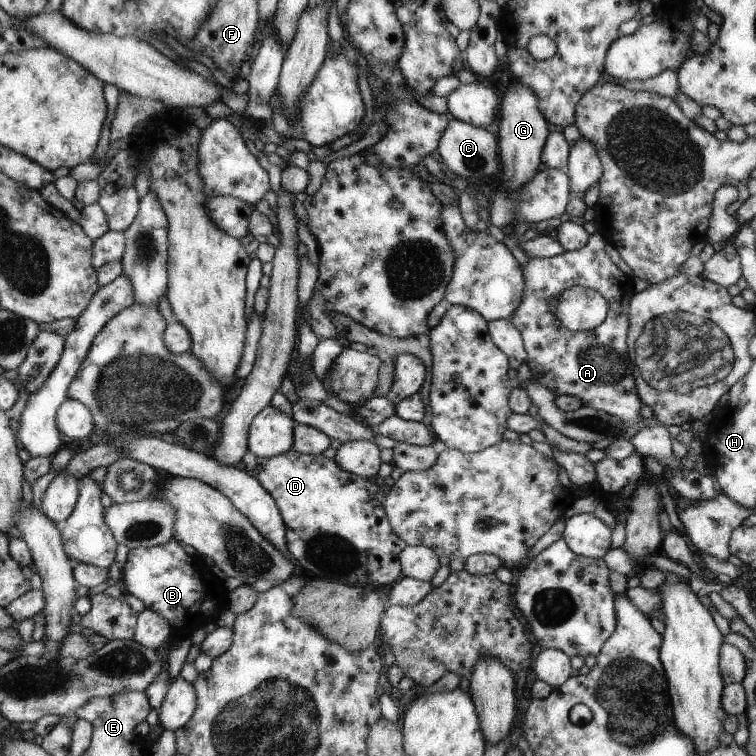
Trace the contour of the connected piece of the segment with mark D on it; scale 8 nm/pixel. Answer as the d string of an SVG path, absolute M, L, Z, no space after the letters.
M293 448L284 454L264 459L260 462L262 465L262 471L259 472L258 470L258 476L255 477L276 501L283 521L285 522L287 549L291 554L292 560L296 560L304 570L321 579L330 579L331 581L346 583L347 585L363 587L386 587L386 584L392 584L392 582L396 582L396 580L400 578L401 558L399 556L407 544L396 534L391 522L389 521L389 516L386 514L383 506L385 493L380 490L380 481L365 479L361 476L355 475L354 473L346 472L338 466L338 463L334 458L329 459L328 457L323 456L323 454L307 455L306 453L299 453L298 451L295 451Z

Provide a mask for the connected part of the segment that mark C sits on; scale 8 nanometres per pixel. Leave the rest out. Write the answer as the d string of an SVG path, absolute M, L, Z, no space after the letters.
M450 118L448 129L438 145L438 154L443 158L448 168L469 182L484 180L484 176L490 176L498 168L498 143L494 134L490 134L488 129L476 128L470 123Z

